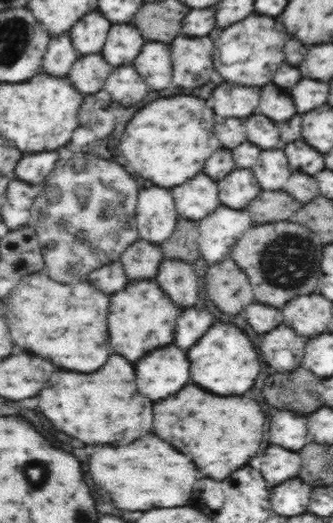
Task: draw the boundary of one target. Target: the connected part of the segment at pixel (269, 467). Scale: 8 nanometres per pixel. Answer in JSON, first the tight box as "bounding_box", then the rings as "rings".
{"bounding_box":[261,445,301,487],"rings":[[[271,445],[265,451],[263,463],[261,463],[261,473],[265,477],[265,481],[275,487],[287,479],[293,479],[299,475],[301,469],[301,457],[299,453],[287,451],[279,445]]]}

